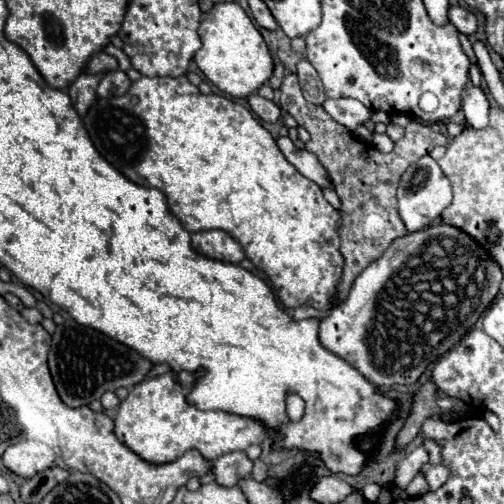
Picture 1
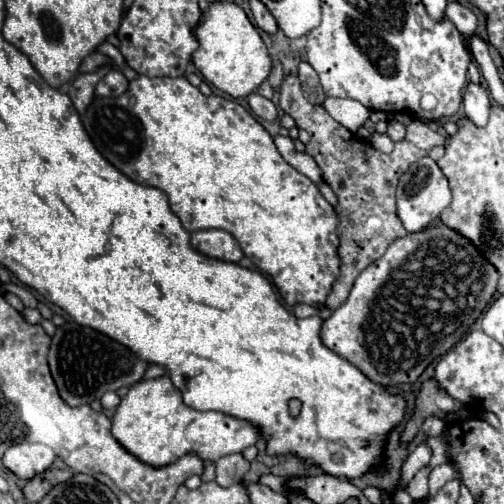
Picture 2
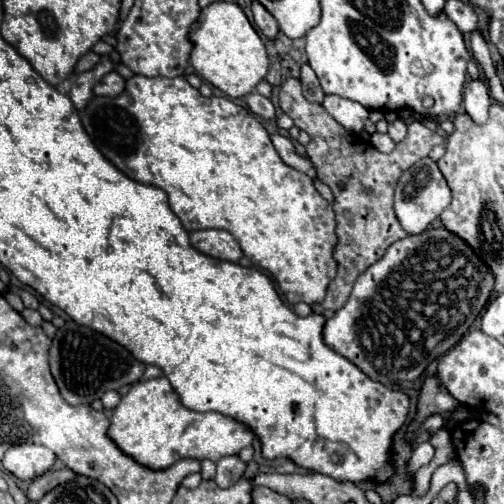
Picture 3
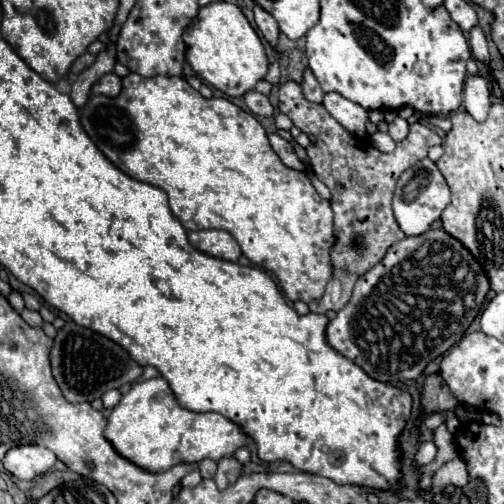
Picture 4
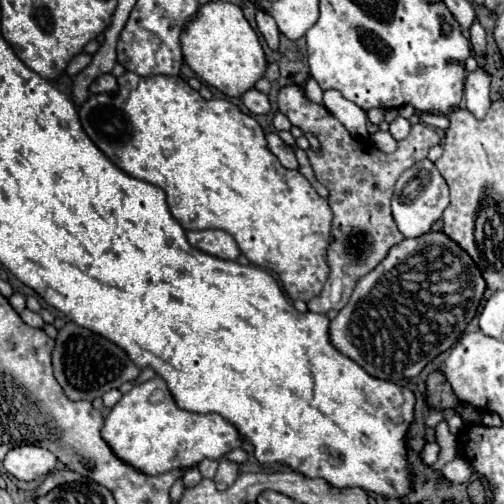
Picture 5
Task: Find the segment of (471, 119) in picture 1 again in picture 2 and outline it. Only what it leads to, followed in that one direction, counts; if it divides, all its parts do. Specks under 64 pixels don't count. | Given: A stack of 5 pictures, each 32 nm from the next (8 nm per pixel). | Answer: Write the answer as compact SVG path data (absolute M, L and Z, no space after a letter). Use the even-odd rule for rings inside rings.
M468 84L464 92L464 114L474 126L486 126L488 124L488 110L490 110L490 98L482 84Z

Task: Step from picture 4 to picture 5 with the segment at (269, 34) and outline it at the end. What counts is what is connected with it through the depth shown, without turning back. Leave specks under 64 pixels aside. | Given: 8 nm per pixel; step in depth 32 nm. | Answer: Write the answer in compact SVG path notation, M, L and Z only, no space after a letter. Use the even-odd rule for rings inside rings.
M258 8L258 10L256 10L256 24L258 24L258 30L262 32L264 40L268 42L268 46L270 46L272 50L278 50L278 36L280 36L280 30L278 30L274 18Z

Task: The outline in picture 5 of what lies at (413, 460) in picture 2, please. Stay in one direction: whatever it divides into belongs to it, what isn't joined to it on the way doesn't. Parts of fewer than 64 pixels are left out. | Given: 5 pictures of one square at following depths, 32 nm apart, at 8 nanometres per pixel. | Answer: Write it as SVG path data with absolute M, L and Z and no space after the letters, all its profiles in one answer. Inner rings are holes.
M426 442L424 448L422 448L422 452L420 452L420 458L426 464L436 462L436 458L438 458L438 444L436 442Z

